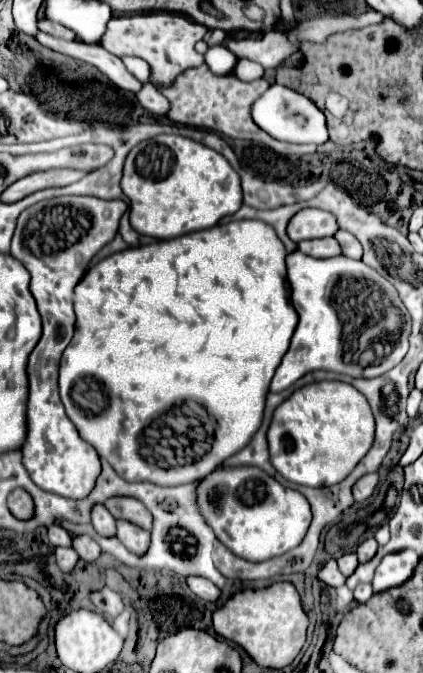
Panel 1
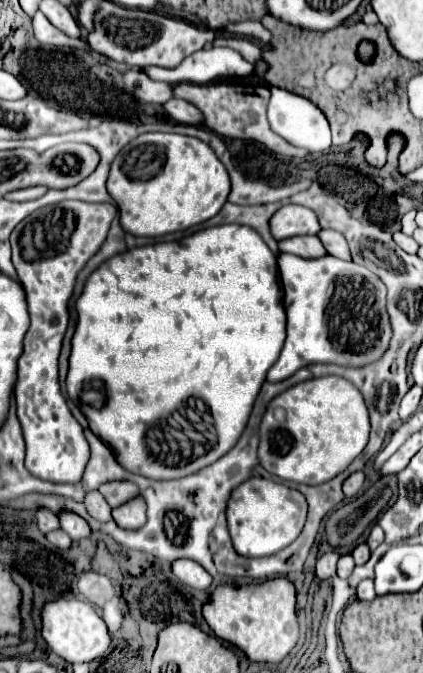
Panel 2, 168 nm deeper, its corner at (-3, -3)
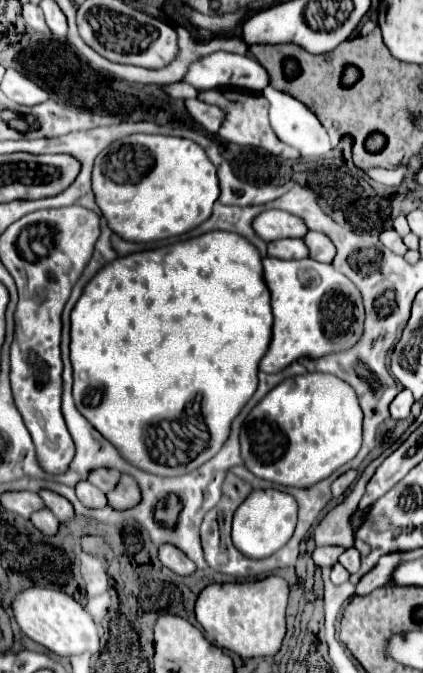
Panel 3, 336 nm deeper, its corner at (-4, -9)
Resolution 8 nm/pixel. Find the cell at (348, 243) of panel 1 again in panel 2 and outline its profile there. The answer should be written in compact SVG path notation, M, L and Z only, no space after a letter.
M323 229L323 231L319 231L319 235L317 235L317 237L323 241L323 245L325 245L325 249L327 249L327 253L329 253L329 255L339 257L339 259L351 259L349 245L347 245L345 237L343 237L339 231Z

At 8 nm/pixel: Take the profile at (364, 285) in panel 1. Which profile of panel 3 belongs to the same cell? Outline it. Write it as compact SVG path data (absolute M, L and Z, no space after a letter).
M266 257L262 259L262 269L264 281L270 289L274 323L268 351L260 359L260 371L276 373L300 357L320 357L330 351L344 351L346 347L352 347L360 339L360 329L364 323L364 307L360 305L360 293L356 291L354 283L348 277L340 275L340 271L336 271L330 263L316 263L310 257L290 261Z

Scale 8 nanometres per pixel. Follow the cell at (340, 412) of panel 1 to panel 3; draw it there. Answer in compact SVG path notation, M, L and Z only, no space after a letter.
M304 373L278 383L246 417L240 431L240 455L256 477L288 485L310 487L332 475L338 467L356 457L362 445L362 411L354 389L328 373Z

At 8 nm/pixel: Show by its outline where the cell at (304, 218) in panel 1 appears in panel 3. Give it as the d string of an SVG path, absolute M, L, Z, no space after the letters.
M266 209L252 221L254 233L258 233L264 241L276 241L286 237L304 237L308 227L296 219L292 213L284 213L280 209Z

